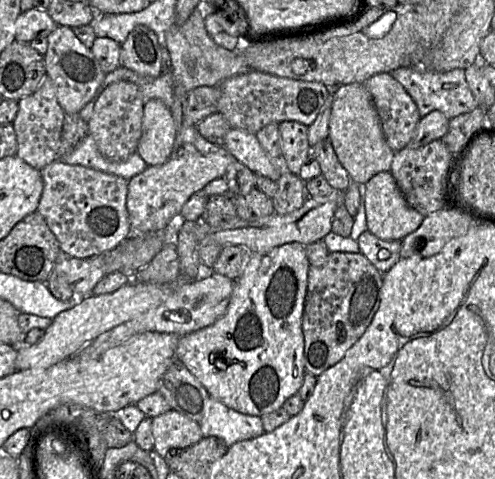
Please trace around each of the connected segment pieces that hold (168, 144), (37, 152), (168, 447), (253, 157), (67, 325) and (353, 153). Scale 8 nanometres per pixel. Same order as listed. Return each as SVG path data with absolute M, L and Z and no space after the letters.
M159 99L144 105L142 133L137 153L147 166L164 164L170 157L176 137L176 127L169 108Z
M46 76L32 95L18 101L18 112L13 121L17 138L16 156L37 170L59 160L57 151L61 142L64 117L65 112L58 103L54 83Z
M173 409L152 418L152 434L154 451L166 461L179 453L176 450L186 449L203 437L197 422Z
M231 128L225 135L224 147L236 160L246 165L255 174L276 182L280 179L282 174L271 163L256 135Z
M180 277L175 284L160 285L131 280L112 293L86 296L74 307L62 311L53 318L51 325L44 330L44 335L38 343L17 346L16 370L48 368L76 355L84 346L101 334L155 309L171 294L175 286L184 281L185 279Z
M352 83L332 89L328 138L352 182L365 184L376 174L390 171L395 152L385 140L379 115L363 83Z

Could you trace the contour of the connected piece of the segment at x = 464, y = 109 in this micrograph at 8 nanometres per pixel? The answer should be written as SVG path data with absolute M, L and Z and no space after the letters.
M409 66L393 70L390 74L414 100L421 118L433 111L440 111L448 119L452 119L461 114L469 113L479 106L467 84L463 69L440 72L422 66Z

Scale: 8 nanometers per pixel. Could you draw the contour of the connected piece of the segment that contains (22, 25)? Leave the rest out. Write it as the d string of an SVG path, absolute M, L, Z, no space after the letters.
M33 8L17 17L15 41L30 43L37 38L47 38L58 25L45 10Z

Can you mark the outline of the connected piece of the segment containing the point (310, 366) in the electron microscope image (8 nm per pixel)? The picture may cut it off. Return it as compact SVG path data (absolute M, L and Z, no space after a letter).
M360 252L330 253L322 266L310 266L302 319L305 373L318 377L364 334L379 308L382 282L383 274Z

